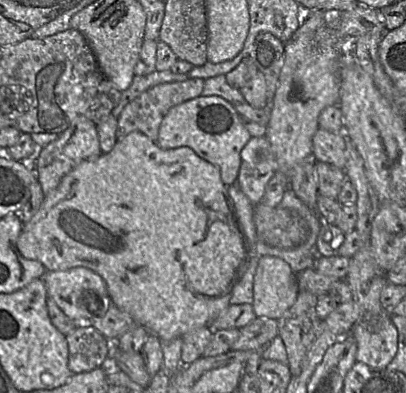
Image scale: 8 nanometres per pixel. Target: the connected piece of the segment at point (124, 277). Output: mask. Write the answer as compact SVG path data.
M131 132L117 140L114 148L96 158L83 161L65 175L59 185L44 200L35 215L24 223L17 239L17 248L22 256L44 265L47 271L69 270L84 267L100 275L105 281L112 303L128 313L136 325L142 326L161 342L169 341L203 326L209 326L230 304L233 287L240 278L250 258L256 256L255 249L244 238L234 205L222 182L219 169L200 158L192 149L181 147L162 149L140 132Z

